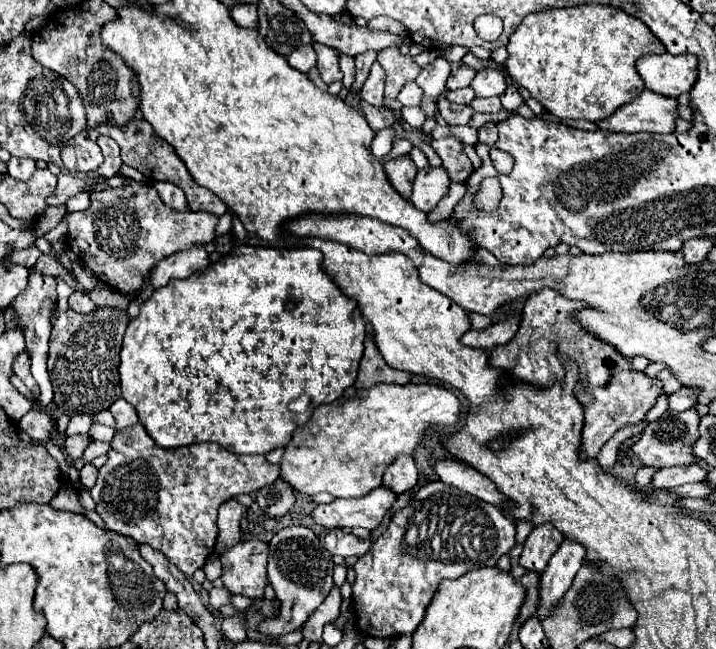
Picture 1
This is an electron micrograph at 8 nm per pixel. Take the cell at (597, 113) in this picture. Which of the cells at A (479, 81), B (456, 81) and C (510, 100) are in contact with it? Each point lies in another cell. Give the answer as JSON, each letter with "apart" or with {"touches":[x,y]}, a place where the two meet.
{"A":{"touches":[506,71]},"B":"apart","C":{"touches":[513,80]}}

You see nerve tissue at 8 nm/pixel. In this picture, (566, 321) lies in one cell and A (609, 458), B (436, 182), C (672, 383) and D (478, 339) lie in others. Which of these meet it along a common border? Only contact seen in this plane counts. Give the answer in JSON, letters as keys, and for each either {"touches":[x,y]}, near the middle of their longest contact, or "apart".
{"A":{"touches":[605,442]},"B":"apart","C":{"touches":[660,383]},"D":{"touches":[512,338]}}

